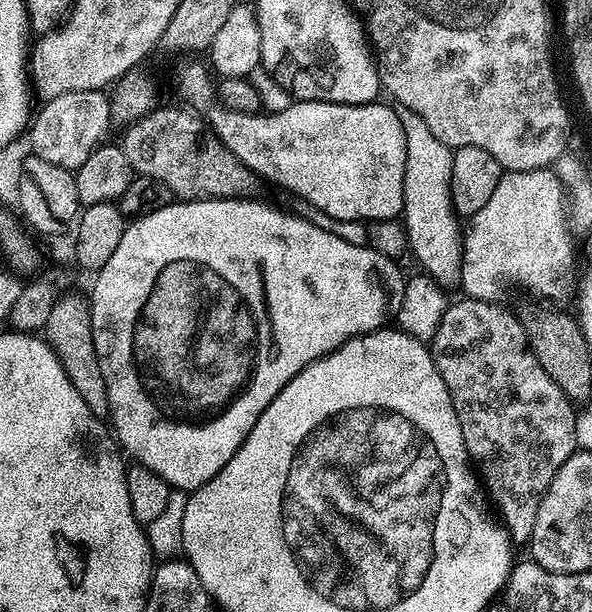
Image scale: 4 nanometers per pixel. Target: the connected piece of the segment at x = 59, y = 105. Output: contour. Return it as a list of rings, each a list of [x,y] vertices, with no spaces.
[[[93,89],[92,91],[65,92],[64,95],[49,98],[38,113],[35,114],[31,122],[28,134],[33,145],[33,156],[40,157],[48,163],[56,163],[71,171],[80,167],[88,155],[107,138],[105,137],[113,117],[111,115],[111,105],[109,96],[103,90]]]

